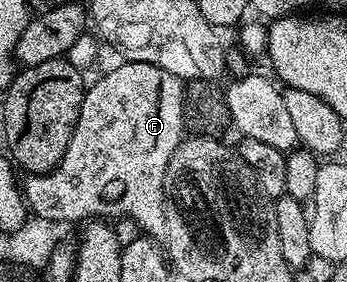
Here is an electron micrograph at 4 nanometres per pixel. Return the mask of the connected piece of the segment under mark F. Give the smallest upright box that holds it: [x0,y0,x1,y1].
[21,61,184,240]

